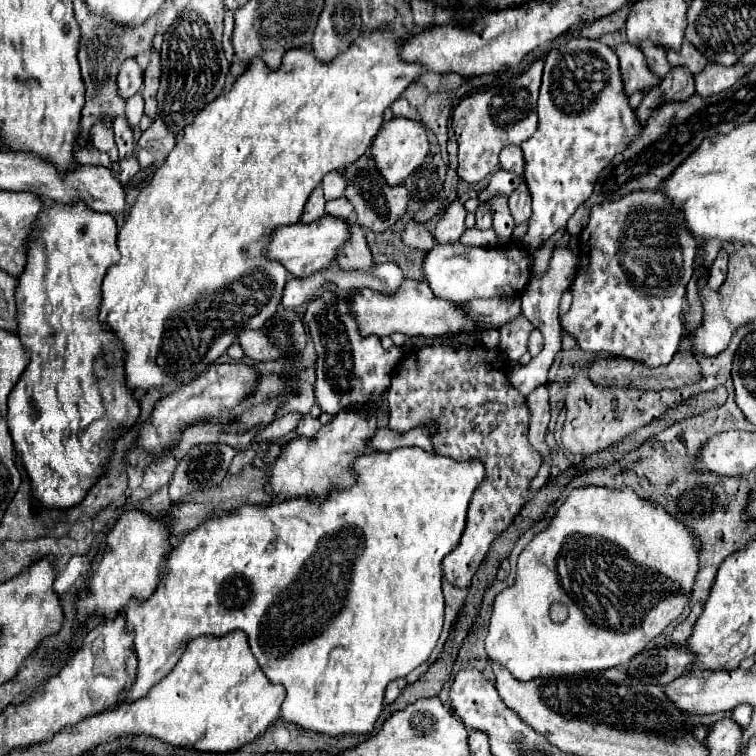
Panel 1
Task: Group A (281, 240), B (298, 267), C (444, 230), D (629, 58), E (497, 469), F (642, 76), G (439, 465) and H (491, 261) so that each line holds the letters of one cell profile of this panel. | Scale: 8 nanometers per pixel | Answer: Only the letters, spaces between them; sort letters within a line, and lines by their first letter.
A B
C
D F
E
G
H

